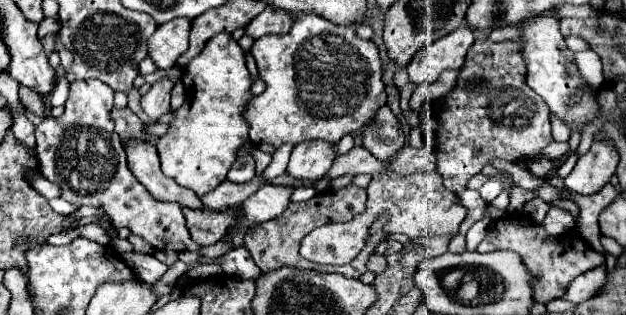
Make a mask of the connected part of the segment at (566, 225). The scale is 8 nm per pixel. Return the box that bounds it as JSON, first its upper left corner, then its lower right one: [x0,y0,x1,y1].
[543,207,575,235]

